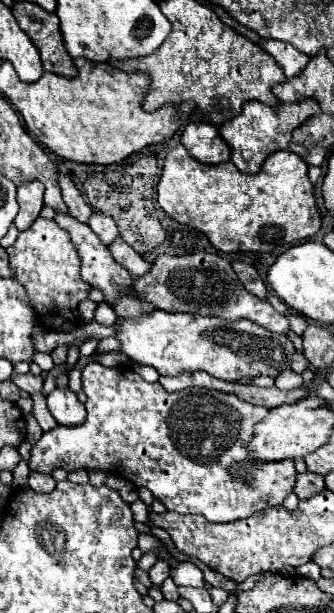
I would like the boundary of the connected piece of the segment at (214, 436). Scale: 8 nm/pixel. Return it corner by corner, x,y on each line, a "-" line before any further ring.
88,362
82,370
82,390
86,392
88,416
80,426
58,426
44,432
32,456
28,460
30,470
52,472
64,468
68,472
76,468
100,468
112,474
120,474
134,486
148,488
168,510
180,514
200,514
208,522
234,522
260,512
270,506
282,504
296,480
294,460
282,460
276,464
258,464
248,454
248,442
252,440
254,424
260,422
268,410
252,406
228,392
194,392
190,388
180,392
166,392
162,384
148,384
140,374
126,368
104,368
96,362

